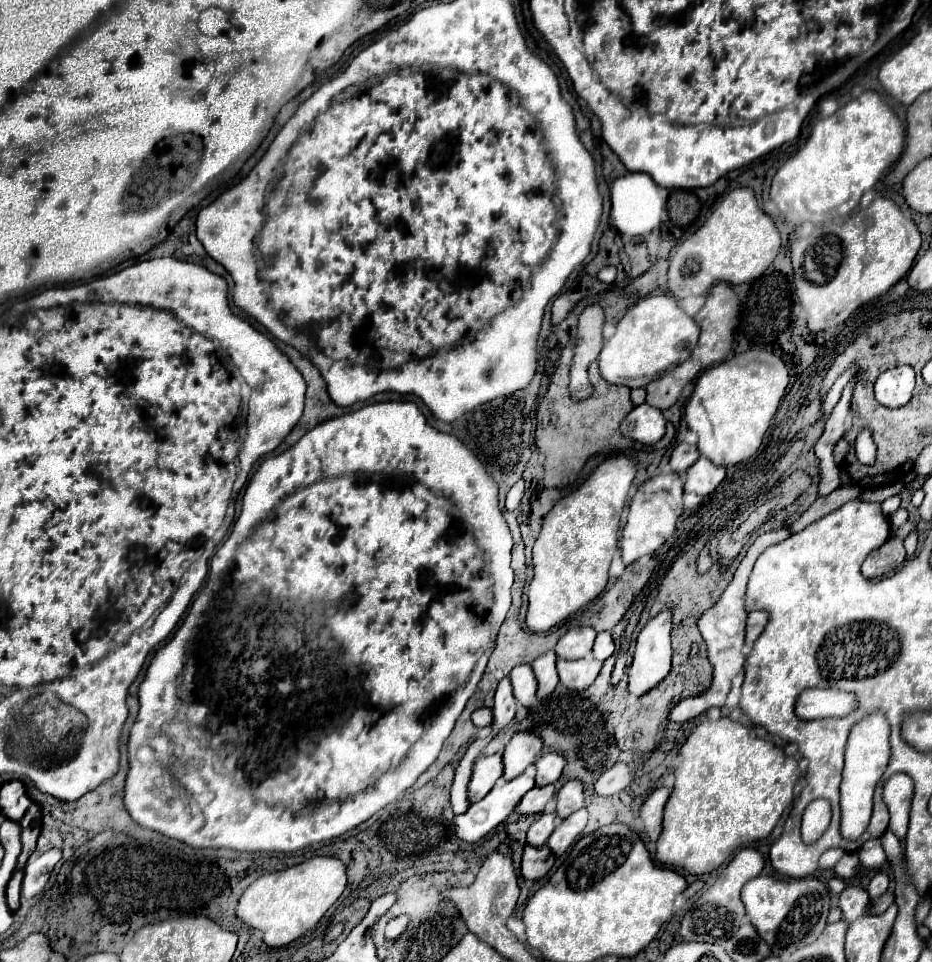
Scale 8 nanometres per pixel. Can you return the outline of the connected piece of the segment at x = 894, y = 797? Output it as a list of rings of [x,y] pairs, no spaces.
[[[904,773],[891,775],[883,788],[883,801],[891,813],[889,831],[893,831],[899,839],[905,839],[907,833],[913,790],[913,781]]]

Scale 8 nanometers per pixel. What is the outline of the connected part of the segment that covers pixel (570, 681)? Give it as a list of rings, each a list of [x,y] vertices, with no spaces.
[[[557,659],[557,673],[561,685],[577,691],[587,689],[597,679],[601,667],[603,663],[597,659],[577,659],[577,661]]]

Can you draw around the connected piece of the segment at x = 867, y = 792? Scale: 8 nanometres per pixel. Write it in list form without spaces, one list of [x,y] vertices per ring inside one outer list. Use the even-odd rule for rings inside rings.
[[[871,713],[867,719],[853,725],[841,781],[841,835],[849,841],[857,839],[869,825],[873,809],[873,791],[889,761],[889,725],[883,713]]]

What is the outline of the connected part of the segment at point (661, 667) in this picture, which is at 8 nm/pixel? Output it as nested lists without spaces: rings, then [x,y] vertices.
[[[671,611],[651,617],[637,635],[633,663],[629,667],[629,693],[635,697],[653,689],[671,667]]]

